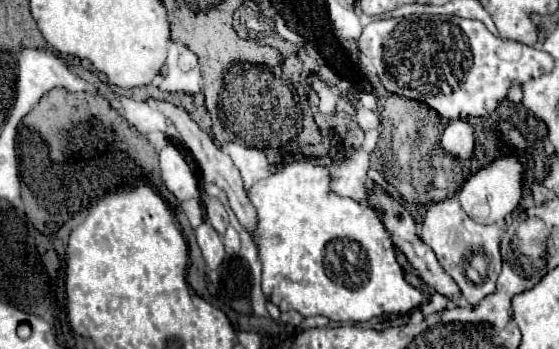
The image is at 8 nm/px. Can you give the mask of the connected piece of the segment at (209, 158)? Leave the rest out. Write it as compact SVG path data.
M160 102L160 108L166 108L168 118L170 118L172 124L178 128L178 132L180 132L184 144L188 146L188 150L190 150L192 156L196 158L196 162L198 162L198 166L200 166L200 172L202 172L202 180L220 186L220 188L228 194L230 208L232 208L234 214L238 216L240 224L242 224L248 232L252 232L252 230L254 230L254 208L250 208L250 200L246 200L246 190L242 188L242 178L240 178L240 172L238 172L238 168L234 166L234 162L212 142L212 138L210 138L204 130L198 128L198 124L188 116L188 112L186 112L184 108L178 108L178 106L170 104L170 102Z

